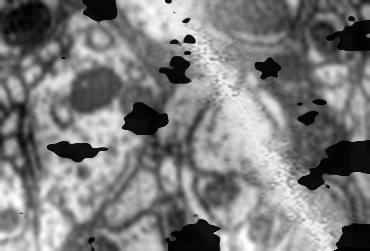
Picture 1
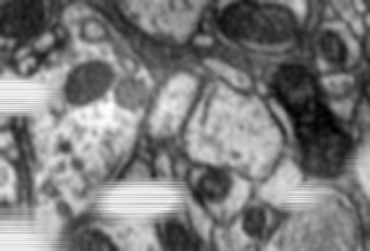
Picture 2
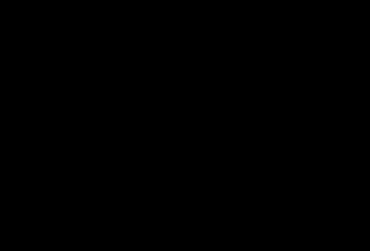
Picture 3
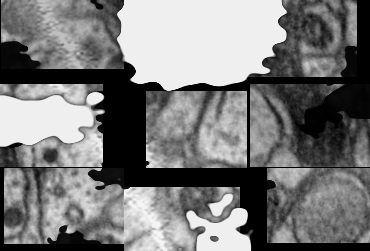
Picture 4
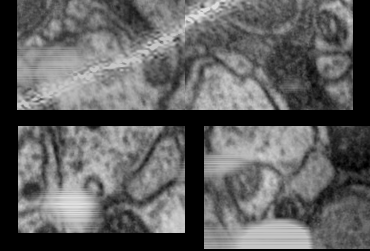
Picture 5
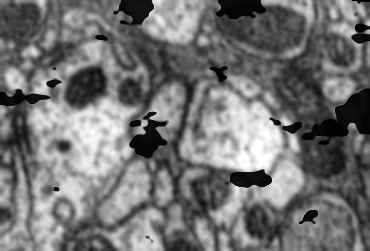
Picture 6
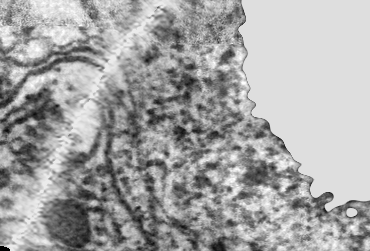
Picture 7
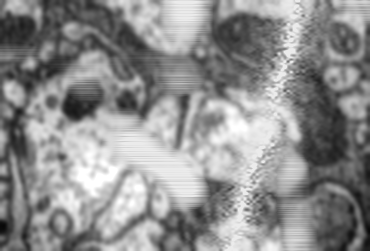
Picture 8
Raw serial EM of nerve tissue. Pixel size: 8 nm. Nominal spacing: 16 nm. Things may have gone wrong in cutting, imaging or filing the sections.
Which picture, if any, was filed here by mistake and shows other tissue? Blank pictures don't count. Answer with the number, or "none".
7

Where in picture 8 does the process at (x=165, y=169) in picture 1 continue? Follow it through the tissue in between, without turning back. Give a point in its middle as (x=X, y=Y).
(x=162, y=205)

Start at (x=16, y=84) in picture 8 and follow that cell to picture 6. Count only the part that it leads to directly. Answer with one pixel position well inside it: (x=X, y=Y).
(x=18, y=83)

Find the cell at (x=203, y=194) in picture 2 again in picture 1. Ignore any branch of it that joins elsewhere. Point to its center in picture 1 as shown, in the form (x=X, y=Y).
(x=231, y=202)

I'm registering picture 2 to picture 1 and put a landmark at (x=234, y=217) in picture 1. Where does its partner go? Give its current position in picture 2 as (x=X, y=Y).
(x=228, y=209)

